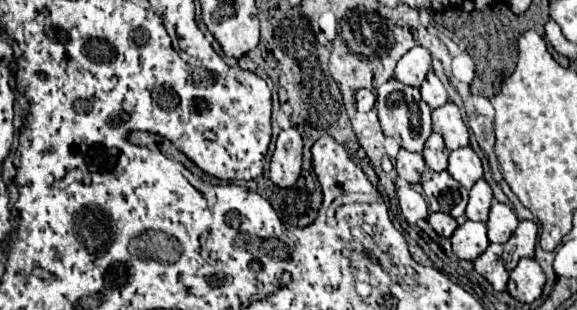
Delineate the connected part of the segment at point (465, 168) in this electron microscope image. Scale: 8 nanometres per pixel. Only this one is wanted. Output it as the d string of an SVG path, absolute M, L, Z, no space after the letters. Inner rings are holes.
M461 147L449 153L449 175L461 183L465 189L471 189L477 179L483 177L483 167L481 159L471 147Z

